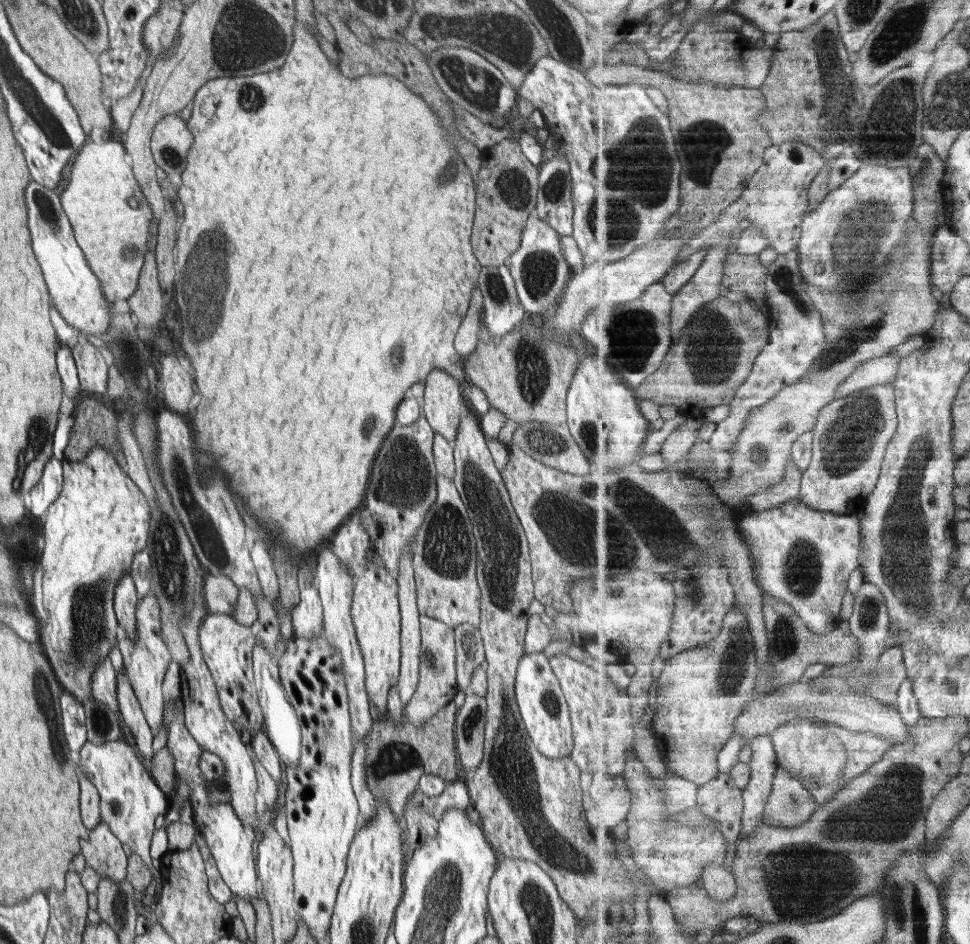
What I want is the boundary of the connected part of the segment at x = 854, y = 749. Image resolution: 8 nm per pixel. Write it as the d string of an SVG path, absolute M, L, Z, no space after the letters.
M832 725L832 731L842 737L842 741L848 747L848 755L850 755L848 768L842 776L844 783L868 772L872 766L882 762L888 751L892 749L893 744L891 742L874 732L859 732L840 725Z

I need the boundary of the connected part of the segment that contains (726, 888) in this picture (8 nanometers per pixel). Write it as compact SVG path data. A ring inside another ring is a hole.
M713 864L705 869L701 884L718 901L730 901L732 897L738 896L738 891L740 891L740 886L732 870L719 864Z

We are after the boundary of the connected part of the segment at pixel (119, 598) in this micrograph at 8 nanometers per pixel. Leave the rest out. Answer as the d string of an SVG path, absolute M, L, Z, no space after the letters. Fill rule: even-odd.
M130 572L120 578L120 582L118 582L114 592L113 607L119 622L120 631L122 633L126 632L126 636L134 640L136 638L135 612L139 599L137 598L137 590Z

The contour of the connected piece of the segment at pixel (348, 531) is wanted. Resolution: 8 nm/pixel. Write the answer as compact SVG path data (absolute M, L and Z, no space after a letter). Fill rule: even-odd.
M350 517L335 531L330 541L334 554L350 568L350 574L356 580L369 566L366 556L370 549L370 535L366 533L366 527Z

